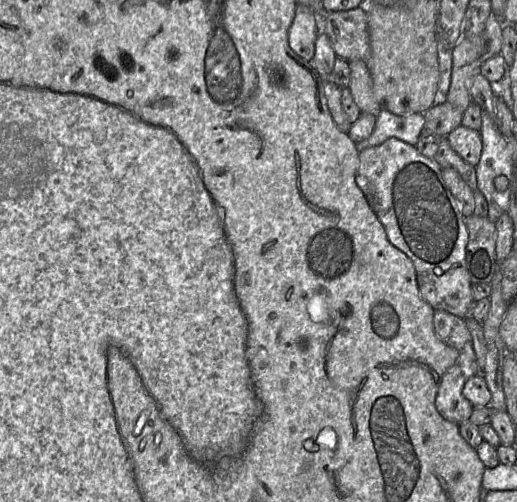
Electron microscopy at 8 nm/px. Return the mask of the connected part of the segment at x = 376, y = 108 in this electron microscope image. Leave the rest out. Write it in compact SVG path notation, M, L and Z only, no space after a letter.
M354 60L349 62L349 89L361 113L378 116L382 106L373 92L373 82L366 61Z

